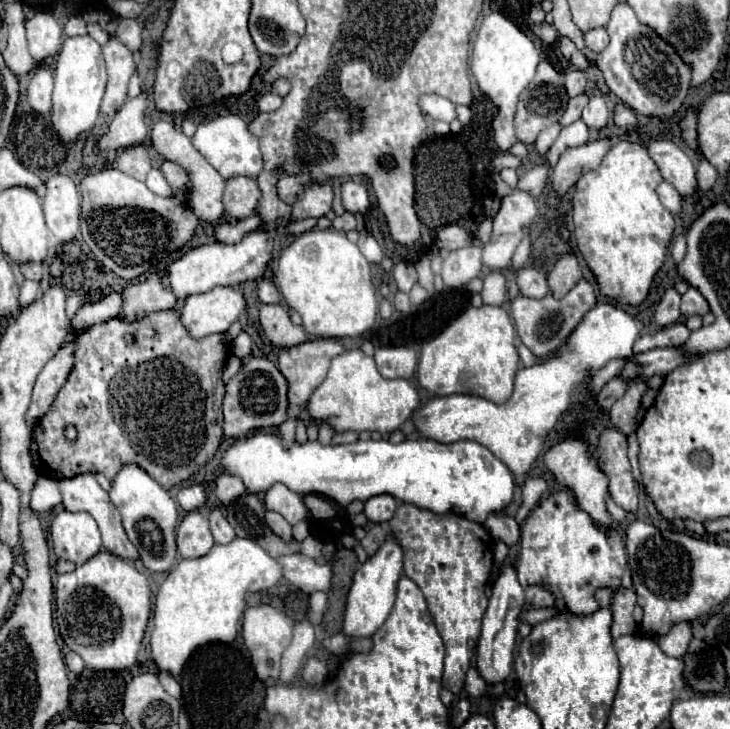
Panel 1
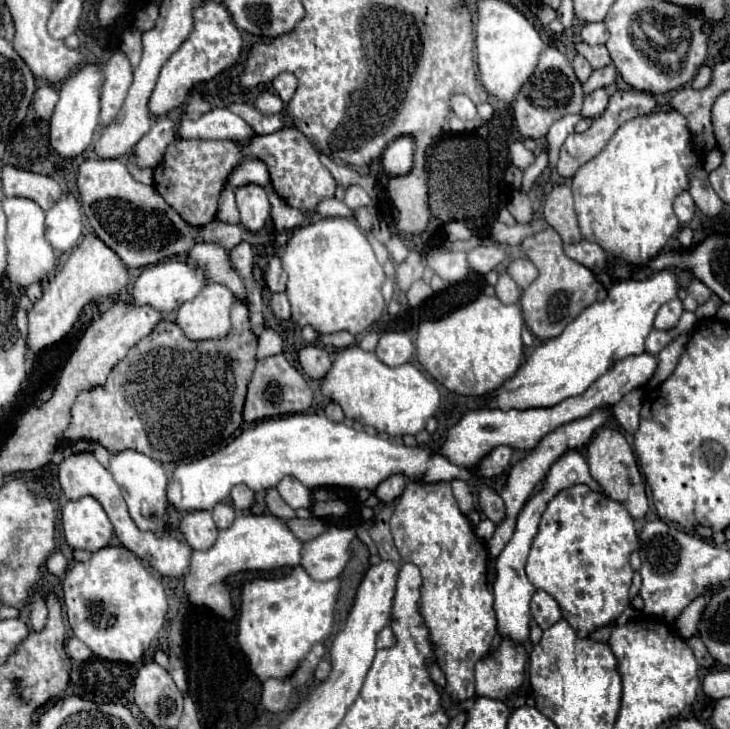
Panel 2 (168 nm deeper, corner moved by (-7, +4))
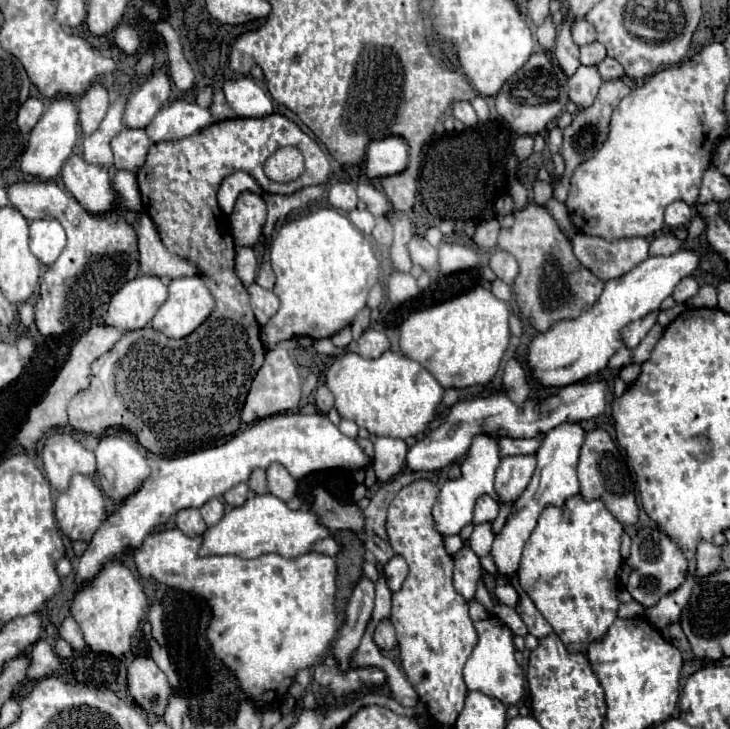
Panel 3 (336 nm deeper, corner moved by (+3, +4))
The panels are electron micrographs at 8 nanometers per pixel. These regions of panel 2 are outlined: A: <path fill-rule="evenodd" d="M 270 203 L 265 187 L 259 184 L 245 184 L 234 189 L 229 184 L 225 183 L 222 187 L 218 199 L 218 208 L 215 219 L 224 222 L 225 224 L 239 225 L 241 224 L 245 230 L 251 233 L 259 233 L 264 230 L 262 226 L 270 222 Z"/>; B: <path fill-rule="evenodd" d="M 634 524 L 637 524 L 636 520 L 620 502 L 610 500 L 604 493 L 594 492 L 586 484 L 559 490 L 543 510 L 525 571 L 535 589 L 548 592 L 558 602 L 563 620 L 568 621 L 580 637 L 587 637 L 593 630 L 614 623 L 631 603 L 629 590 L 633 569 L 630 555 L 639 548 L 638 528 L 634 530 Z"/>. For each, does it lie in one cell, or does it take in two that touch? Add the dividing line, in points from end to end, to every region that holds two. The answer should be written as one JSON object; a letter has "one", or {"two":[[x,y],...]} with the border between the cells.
{"A":{"two":[[235,189],[233,191],[234,200],[240,223]]},"B":"one"}

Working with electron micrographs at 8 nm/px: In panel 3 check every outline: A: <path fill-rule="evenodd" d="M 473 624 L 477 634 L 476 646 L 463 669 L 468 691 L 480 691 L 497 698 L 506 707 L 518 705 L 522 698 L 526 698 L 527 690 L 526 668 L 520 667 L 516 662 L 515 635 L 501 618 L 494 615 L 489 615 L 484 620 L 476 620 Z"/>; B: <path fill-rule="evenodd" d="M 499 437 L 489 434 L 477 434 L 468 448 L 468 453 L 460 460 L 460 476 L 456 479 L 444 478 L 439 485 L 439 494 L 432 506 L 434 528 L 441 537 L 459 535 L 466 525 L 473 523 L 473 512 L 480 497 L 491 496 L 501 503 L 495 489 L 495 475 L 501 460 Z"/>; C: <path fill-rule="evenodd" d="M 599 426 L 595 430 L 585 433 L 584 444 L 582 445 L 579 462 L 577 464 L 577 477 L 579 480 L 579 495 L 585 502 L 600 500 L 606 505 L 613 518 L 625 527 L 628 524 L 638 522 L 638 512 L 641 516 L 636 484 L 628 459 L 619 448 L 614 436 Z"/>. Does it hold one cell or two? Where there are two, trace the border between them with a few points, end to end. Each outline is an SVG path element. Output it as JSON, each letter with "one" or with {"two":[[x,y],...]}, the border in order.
{"A":"one","B":"one","C":"one"}

